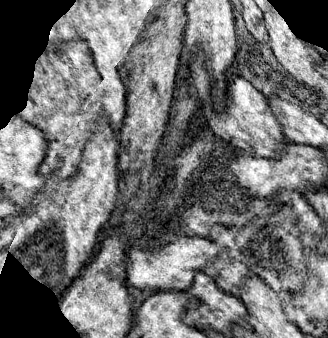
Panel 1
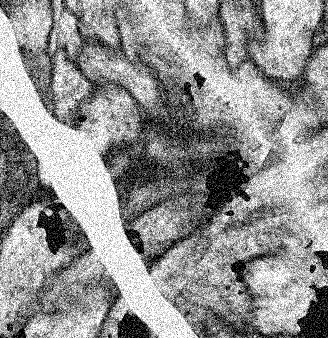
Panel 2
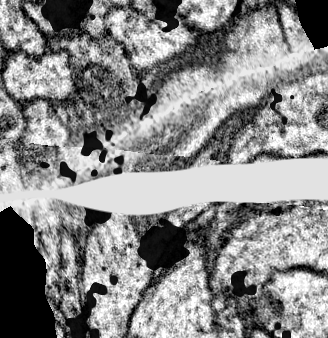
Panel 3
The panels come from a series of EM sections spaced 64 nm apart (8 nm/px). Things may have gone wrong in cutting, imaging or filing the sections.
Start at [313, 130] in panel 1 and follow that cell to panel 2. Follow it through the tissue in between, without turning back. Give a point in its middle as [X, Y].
[73, 89]

